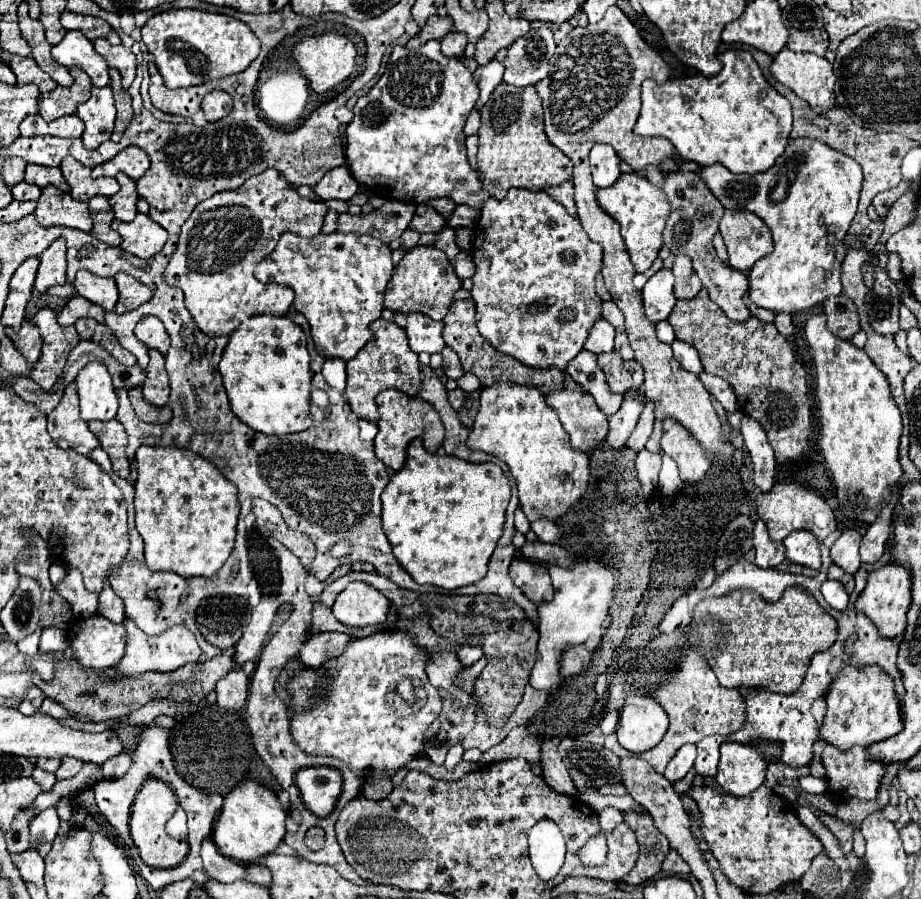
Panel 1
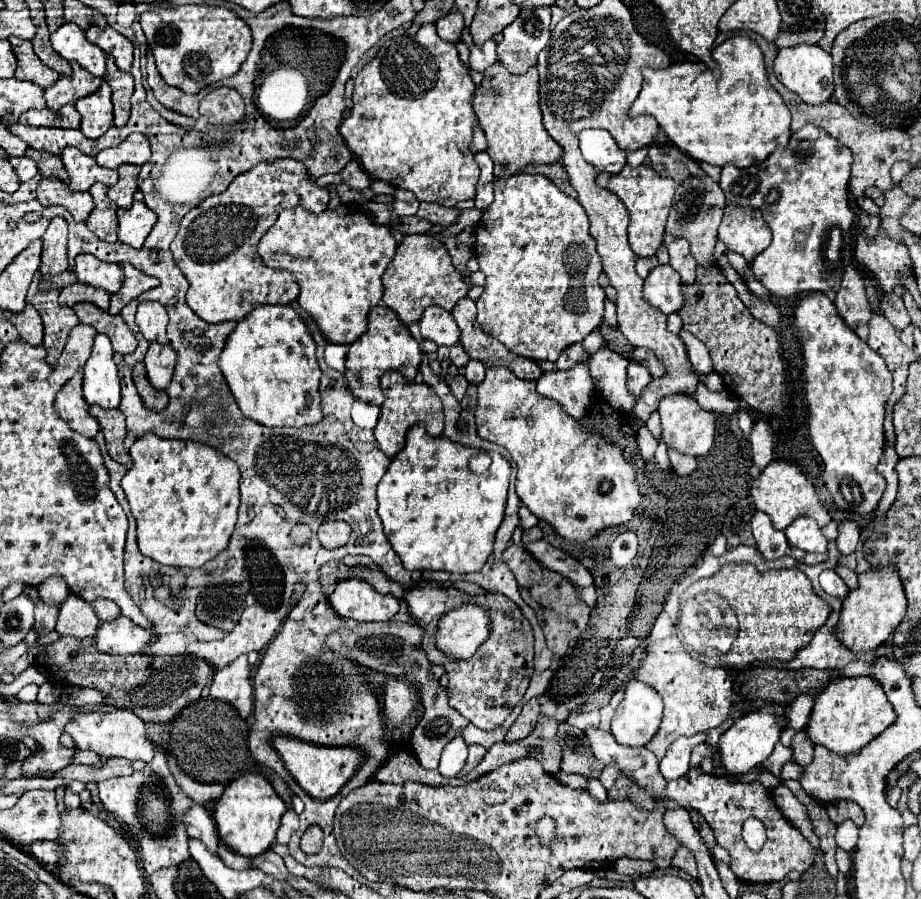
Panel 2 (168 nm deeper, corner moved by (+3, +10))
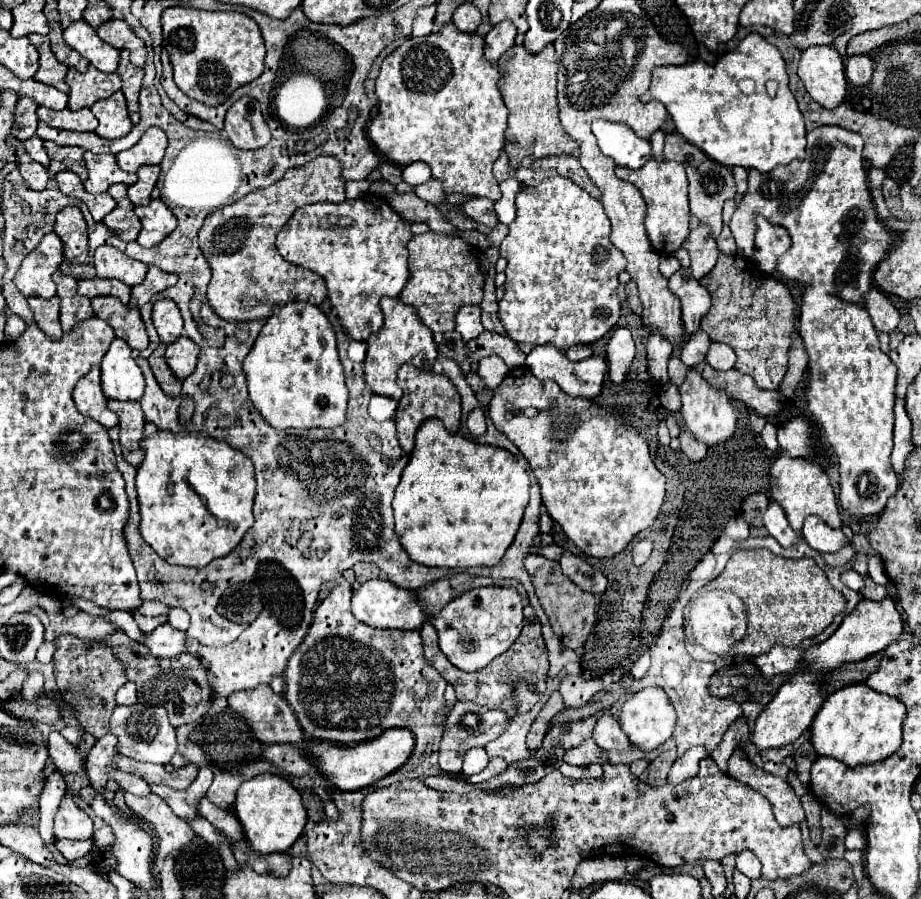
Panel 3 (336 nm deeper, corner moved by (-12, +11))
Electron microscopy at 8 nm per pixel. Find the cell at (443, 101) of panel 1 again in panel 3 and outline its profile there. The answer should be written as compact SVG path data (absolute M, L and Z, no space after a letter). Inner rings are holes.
M452 22L444 24L440 32L436 34L428 34L428 36L422 36L422 38L408 38L396 52L392 52L384 62L382 62L382 68L380 68L380 74L378 74L378 80L376 80L376 94L378 94L378 116L374 120L370 120L368 124L368 138L374 142L374 146L380 150L380 154L388 160L392 160L394 164L398 166L408 166L412 162L426 162L432 170L432 178L440 180L444 184L444 192L452 194L452 192L466 192L466 194L474 194L474 196L484 196L484 198L490 198L494 202L498 202L502 198L502 192L498 188L498 180L494 178L492 174L492 164L496 162L500 150L504 148L504 130L506 130L506 118L508 118L508 110L504 106L504 100L502 100L502 92L498 90L498 80L500 80L500 72L498 68L488 62L484 58L484 38L478 36L476 32L472 34L464 34L460 30L456 30L456 26Z

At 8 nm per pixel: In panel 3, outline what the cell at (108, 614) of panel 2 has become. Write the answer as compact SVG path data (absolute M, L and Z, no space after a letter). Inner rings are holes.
M134 614L140 630L144 634L152 634L152 630L156 630L156 626L168 622L168 616L140 616L140 614Z

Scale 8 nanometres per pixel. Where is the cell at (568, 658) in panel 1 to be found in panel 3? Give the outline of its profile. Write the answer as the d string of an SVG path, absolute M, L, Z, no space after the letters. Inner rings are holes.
M530 554L524 560L524 564L526 564L526 570L534 582L536 596L538 596L538 600L550 620L554 634L564 642L564 646L568 646L572 650L584 646L584 642L594 626L594 620L596 620L596 598L592 594L582 592L576 584L568 582L568 578L562 574L558 562L546 560L540 554Z

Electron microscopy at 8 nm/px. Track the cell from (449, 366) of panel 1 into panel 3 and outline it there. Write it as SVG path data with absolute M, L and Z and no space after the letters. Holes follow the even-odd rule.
M484 332L476 340L470 340L468 346L472 348L472 362L480 362L486 356L500 356L508 368L520 368L524 366L526 356L518 350L516 342L512 342L508 336L502 334L490 334Z

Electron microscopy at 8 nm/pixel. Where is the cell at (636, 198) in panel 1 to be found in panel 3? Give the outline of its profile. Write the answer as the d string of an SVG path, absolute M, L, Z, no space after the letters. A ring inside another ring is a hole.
M650 160L638 170L632 168L616 168L616 176L620 180L632 182L646 200L648 216L646 216L646 232L652 246L660 254L674 254L690 232L690 208L688 208L688 180L684 174L684 166L680 162L668 160Z

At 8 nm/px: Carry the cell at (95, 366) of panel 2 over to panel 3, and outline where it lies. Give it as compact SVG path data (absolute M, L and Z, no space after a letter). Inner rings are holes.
M114 338L102 360L102 390L112 400L140 400L144 394L144 374L134 360L132 348Z

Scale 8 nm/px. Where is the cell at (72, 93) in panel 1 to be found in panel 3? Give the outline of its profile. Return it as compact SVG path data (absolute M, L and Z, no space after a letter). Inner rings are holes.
M88 66L84 74L70 68L66 74L66 84L70 86L70 110L90 108L94 102L102 98L110 98L114 92L120 90L122 80L118 74L106 74L96 70L94 66Z

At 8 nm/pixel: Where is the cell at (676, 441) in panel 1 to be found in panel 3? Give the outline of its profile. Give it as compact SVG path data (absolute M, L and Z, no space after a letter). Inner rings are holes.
M688 370L682 386L680 386L680 394L682 394L682 418L686 428L706 446L714 446L718 442L728 440L734 430L736 430L736 410L730 402L730 398L726 396L726 392L710 386L702 374L698 370Z

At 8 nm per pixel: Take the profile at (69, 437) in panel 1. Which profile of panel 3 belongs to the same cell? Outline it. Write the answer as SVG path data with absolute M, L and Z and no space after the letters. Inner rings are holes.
M92 366L92 370L76 384L74 402L84 416L94 418L104 428L114 428L118 424L118 416L108 410L106 396L100 388L100 366Z

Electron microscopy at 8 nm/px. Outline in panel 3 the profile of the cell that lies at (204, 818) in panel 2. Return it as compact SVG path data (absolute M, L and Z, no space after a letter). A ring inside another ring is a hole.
M204 766L200 770L200 776L186 790L174 790L174 788L168 788L168 786L162 786L162 784L150 784L150 790L154 794L158 794L160 798L164 798L164 802L168 802L168 806L174 810L176 816L186 820L186 818L198 816L196 802L200 800L200 796L206 794L208 786L212 784L212 778L214 778L212 768Z

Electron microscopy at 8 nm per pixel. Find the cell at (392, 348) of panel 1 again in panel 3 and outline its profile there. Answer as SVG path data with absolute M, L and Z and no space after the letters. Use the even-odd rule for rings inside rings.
M382 298L380 308L384 312L384 326L376 334L372 334L372 338L368 338L364 374L366 374L368 386L372 388L374 394L400 400L402 390L396 384L398 368L404 362L410 362L410 364L418 366L420 370L432 370L432 364L438 356L438 346L432 338L432 332L428 330L428 326L424 326L424 322L420 320L420 316L416 314L416 310L412 306L400 302L398 298Z

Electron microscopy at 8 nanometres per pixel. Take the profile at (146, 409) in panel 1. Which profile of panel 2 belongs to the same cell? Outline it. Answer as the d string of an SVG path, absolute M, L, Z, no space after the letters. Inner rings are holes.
M137 363L137 365L133 367L133 383L135 383L137 393L139 393L139 397L143 399L143 403L145 403L147 409L161 411L163 407L167 407L167 403L169 403L169 395L167 395L165 391L157 391L157 389L153 389L153 387L149 385L143 363Z

